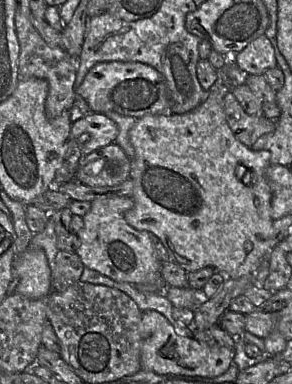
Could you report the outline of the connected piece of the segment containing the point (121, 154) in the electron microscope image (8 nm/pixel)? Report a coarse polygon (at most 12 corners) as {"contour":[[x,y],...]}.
{"contour":[[117,143],[79,160],[75,178],[89,187],[129,179],[131,160]]}

